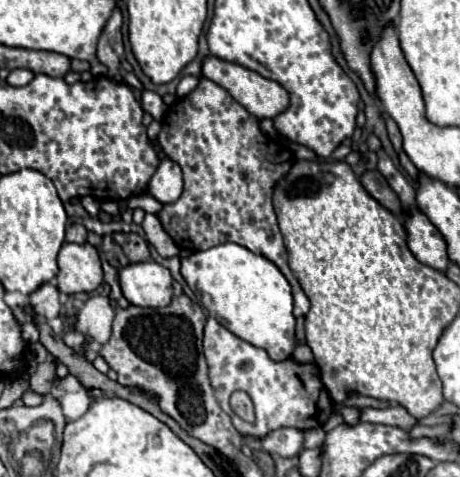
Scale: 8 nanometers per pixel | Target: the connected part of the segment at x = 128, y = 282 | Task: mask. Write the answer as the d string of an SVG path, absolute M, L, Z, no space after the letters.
M153 260L137 262L121 268L119 282L123 296L133 306L163 308L173 298L171 272Z

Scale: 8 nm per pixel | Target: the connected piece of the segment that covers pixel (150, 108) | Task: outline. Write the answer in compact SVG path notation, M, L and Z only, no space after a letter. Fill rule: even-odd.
M143 90L143 94L141 94L141 108L145 112L149 112L155 120L161 120L163 112L165 112L165 104L163 104L161 96L157 92L151 92L151 90Z

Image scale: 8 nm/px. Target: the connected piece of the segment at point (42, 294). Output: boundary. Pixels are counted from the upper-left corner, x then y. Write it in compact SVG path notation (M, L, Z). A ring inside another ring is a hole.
M51 282L43 284L29 298L31 298L31 306L37 316L53 320L61 314L61 298L59 298L59 290L55 284Z

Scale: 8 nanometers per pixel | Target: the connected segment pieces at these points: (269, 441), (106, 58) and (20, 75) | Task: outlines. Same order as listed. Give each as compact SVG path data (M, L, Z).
M281 428L267 434L263 440L263 450L269 454L279 454L283 458L293 458L303 450L303 432L297 428Z
M115 8L113 16L109 18L99 44L97 44L97 58L109 68L109 76L117 82L121 82L119 62L123 56L123 36L121 36L121 10Z
M17 68L17 70L11 70L9 76L7 76L7 82L11 86L21 86L21 84L29 84L33 80L33 72L31 70L23 70L23 68Z

